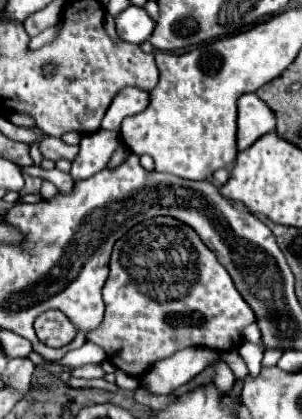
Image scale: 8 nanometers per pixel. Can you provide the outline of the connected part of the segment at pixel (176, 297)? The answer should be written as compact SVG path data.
M169 216L145 220L115 242L103 300L105 318L97 330L87 334L87 340L101 346L107 352L107 360L129 376L141 376L153 362L171 356L179 348L207 346L213 350L233 350L241 342L241 330L255 322L253 310L235 290L215 254L201 242L197 232Z

